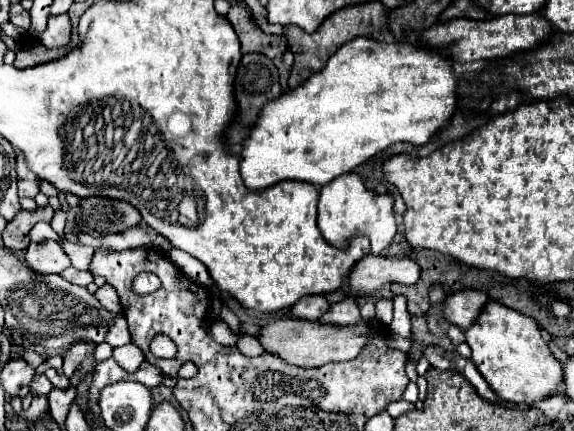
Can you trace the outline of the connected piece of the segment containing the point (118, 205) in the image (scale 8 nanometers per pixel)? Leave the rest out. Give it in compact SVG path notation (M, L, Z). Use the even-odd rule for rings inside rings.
M90 196L86 200L80 200L76 206L72 234L80 236L86 230L94 230L98 234L118 234L138 226L140 222L140 212L132 204L126 204L126 200Z

